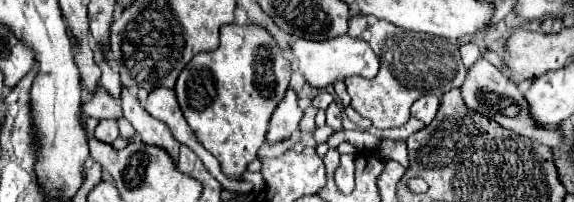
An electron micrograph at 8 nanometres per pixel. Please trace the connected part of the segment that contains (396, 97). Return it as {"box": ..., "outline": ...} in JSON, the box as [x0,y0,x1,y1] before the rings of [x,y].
{"box":[345,16,465,130],"outline":[[[353,16],[349,20],[349,34],[367,40],[381,62],[375,78],[367,80],[361,76],[349,76],[345,80],[351,96],[351,108],[363,118],[369,118],[379,130],[403,126],[409,120],[409,108],[417,98],[425,94],[443,96],[465,80],[465,66],[461,62],[459,48],[449,40],[407,32],[387,20],[377,20],[375,16]]]}

